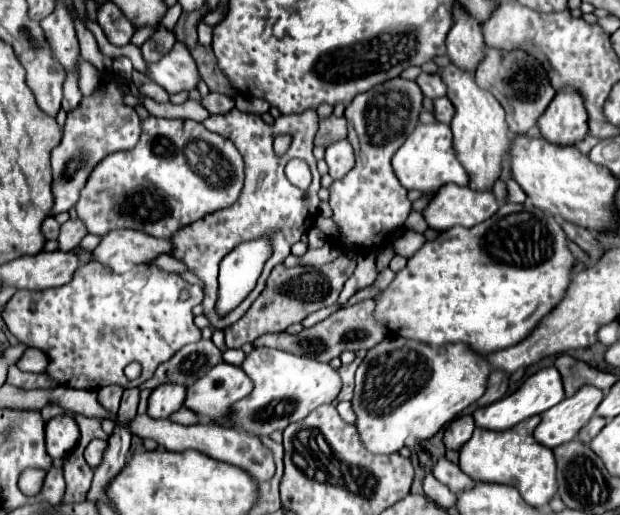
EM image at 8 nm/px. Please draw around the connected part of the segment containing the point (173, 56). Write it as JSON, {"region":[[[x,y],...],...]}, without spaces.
{"region":[[[176,43],[172,51],[164,55],[158,63],[148,65],[148,77],[152,77],[170,95],[180,91],[192,91],[202,81],[190,51],[182,43]]]}

